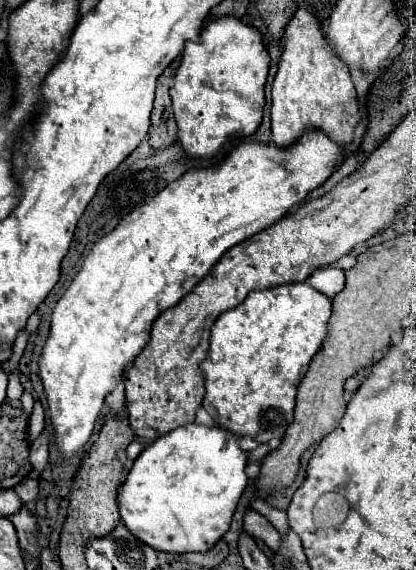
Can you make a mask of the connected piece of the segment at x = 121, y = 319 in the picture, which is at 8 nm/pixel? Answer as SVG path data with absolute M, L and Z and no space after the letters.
M307 129L289 147L263 145L257 141L239 143L223 161L183 173L149 203L133 209L111 233L103 235L93 245L83 267L53 309L49 339L39 359L41 379L49 401L49 419L55 427L57 445L63 455L75 455L79 447L89 441L95 419L105 403L105 395L115 389L125 365L133 361L149 341L151 325L157 315L175 307L187 293L191 293L227 249L277 223L295 203L305 201L313 189L321 187L331 177L337 169L337 161L343 159L341 155L345 155L343 149L319 129Z

